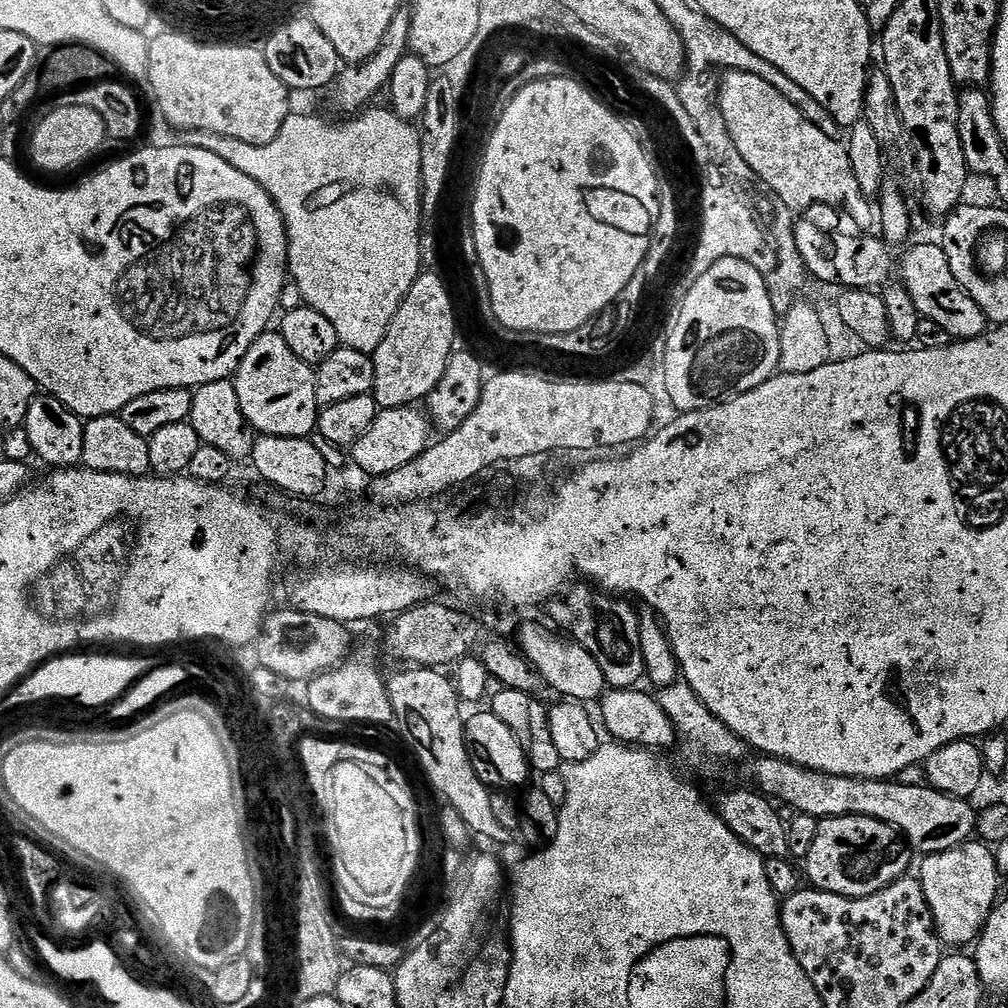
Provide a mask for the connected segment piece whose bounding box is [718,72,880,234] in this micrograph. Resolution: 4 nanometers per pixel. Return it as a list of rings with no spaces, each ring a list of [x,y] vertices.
[[[724,72],[718,80],[718,99],[720,113],[724,125],[729,130],[730,138],[738,150],[738,154],[746,162],[753,177],[761,180],[772,191],[771,195],[782,202],[795,214],[804,214],[807,208],[815,204],[825,204],[828,208],[841,208],[864,234],[876,234],[880,231],[880,213],[877,205],[866,194],[862,194],[862,186],[858,186],[858,178],[854,178],[854,166],[850,166],[850,154],[840,140],[830,138],[830,134],[822,134],[790,98],[782,98],[779,90],[774,90],[766,78],[758,78],[758,74],[749,72]]]

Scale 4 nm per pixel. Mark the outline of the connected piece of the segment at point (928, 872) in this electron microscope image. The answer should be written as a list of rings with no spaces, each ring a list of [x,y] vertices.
[[[969,842],[959,844],[957,848],[951,848],[945,852],[925,855],[921,860],[924,861],[920,864],[918,879],[926,894],[926,902],[930,902],[930,910],[934,914],[936,933],[940,935],[940,939],[945,945],[968,943],[971,945],[979,937],[984,924],[988,921],[989,914],[998,903],[996,891],[1000,888],[1002,873],[996,868],[995,851],[983,842]]]

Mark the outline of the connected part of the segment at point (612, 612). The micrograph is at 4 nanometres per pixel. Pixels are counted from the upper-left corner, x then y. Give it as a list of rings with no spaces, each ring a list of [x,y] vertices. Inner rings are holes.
[[[593,586],[587,592],[580,588],[573,600],[556,598],[547,605],[548,612],[564,624],[563,631],[576,643],[581,644],[590,654],[594,654],[594,662],[602,666],[604,682],[608,688],[634,688],[645,679],[644,663],[642,662],[642,641],[638,639],[640,617],[637,609],[631,608],[629,601],[617,598],[599,587]],[[588,600],[588,608],[584,603]]]

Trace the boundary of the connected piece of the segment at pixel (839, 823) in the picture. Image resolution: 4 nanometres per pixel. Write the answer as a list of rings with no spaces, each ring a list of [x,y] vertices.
[[[865,816],[821,820],[814,846],[806,861],[806,880],[811,887],[839,896],[869,896],[890,886],[909,871],[913,849],[886,822]]]

